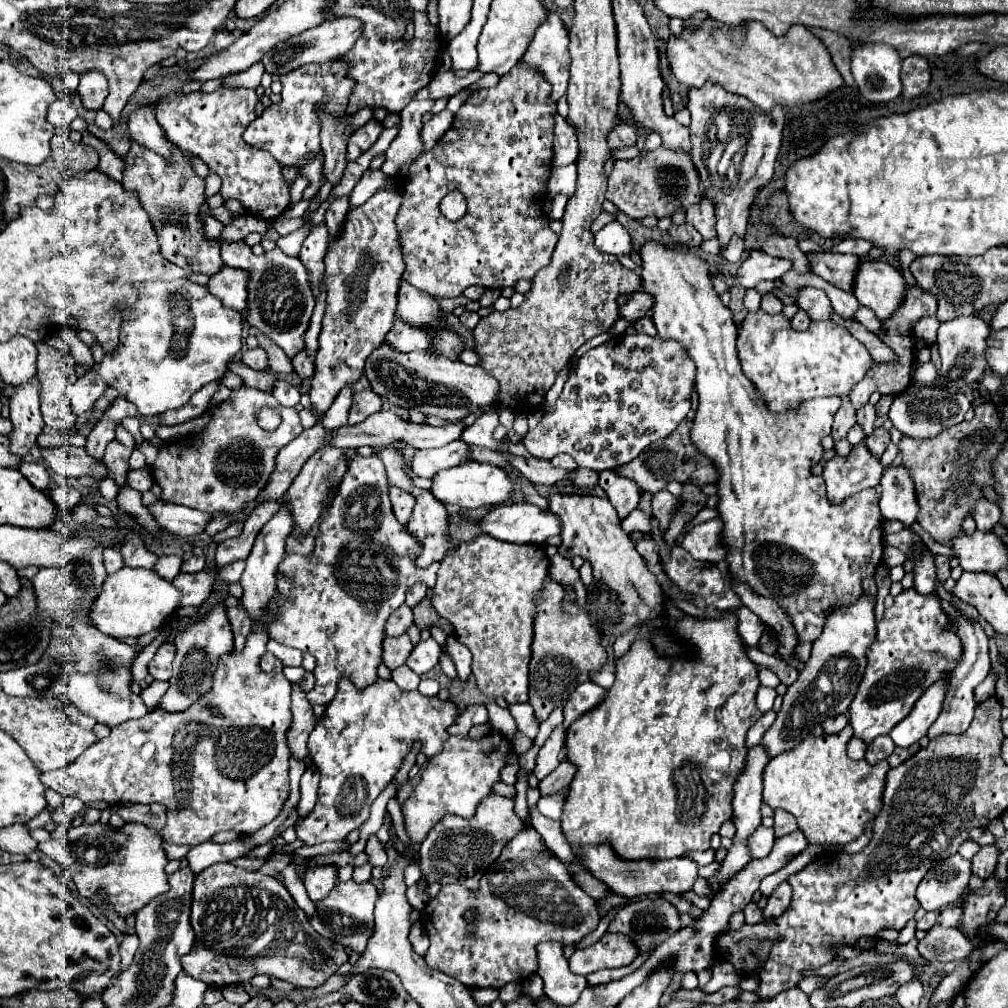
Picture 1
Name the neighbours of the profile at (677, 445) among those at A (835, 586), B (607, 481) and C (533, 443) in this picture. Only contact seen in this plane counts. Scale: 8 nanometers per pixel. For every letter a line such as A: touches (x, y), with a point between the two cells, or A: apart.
A: touches (703, 453)
B: touches (630, 479)
C: touches (652, 443)

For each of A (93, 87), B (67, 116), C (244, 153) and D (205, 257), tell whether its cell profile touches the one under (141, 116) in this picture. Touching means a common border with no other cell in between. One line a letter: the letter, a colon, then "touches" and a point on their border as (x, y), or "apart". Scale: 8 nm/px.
A: apart
B: apart
C: touches (162, 128)
D: touches (153, 150)

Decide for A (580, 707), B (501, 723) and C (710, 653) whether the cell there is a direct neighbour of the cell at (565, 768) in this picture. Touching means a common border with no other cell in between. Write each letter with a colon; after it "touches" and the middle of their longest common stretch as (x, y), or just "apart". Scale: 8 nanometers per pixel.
A: apart
B: apart
C: touches (574, 774)

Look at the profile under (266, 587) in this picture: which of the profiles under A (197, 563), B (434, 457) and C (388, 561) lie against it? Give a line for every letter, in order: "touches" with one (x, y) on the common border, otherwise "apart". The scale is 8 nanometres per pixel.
A: apart
B: apart
C: touches (276, 584)

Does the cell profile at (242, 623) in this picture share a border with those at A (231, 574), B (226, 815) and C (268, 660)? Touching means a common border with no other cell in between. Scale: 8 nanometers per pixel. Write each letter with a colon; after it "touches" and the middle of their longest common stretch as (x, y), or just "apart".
A: apart
B: touches (245, 640)
C: apart

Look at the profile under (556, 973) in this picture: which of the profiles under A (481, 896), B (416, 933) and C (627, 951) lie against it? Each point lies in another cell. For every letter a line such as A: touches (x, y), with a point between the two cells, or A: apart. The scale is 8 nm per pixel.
A: touches (536, 950)
B: apart
C: touches (573, 972)

